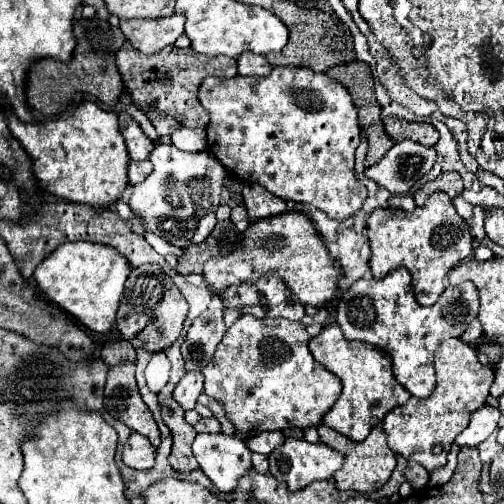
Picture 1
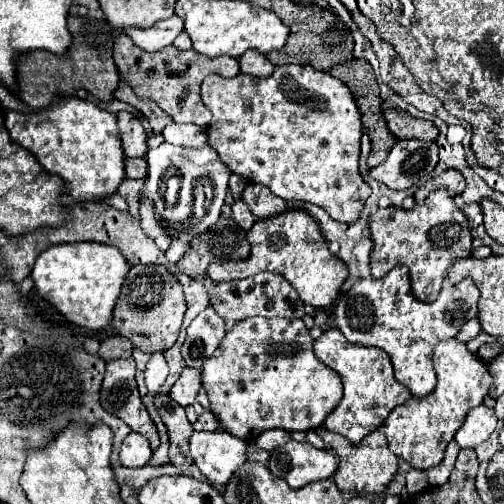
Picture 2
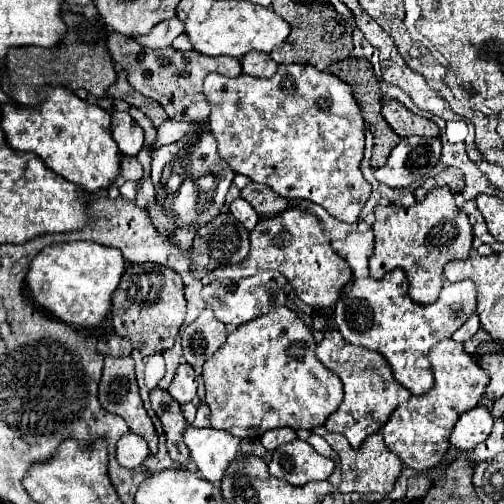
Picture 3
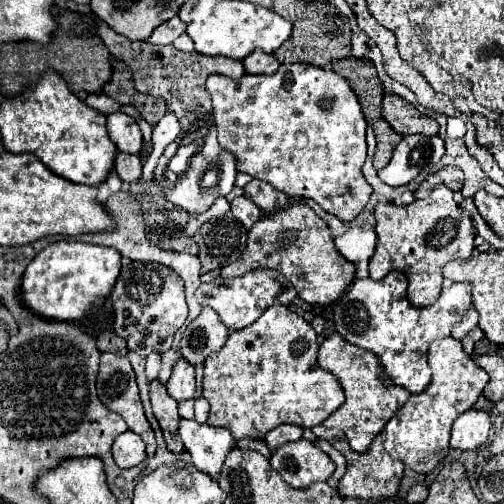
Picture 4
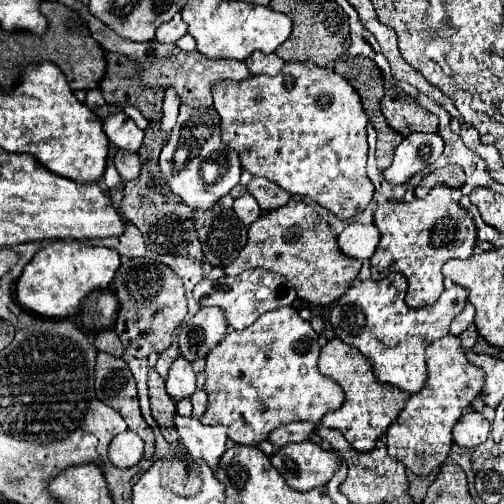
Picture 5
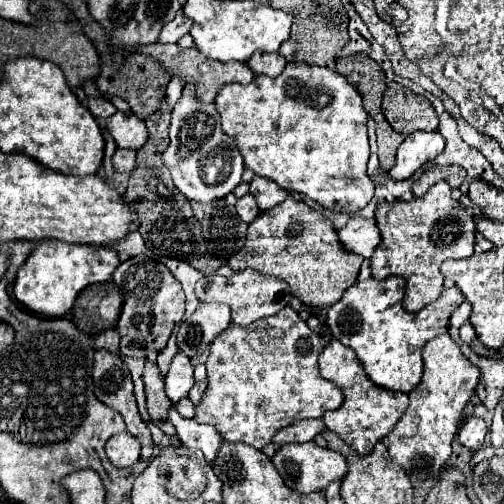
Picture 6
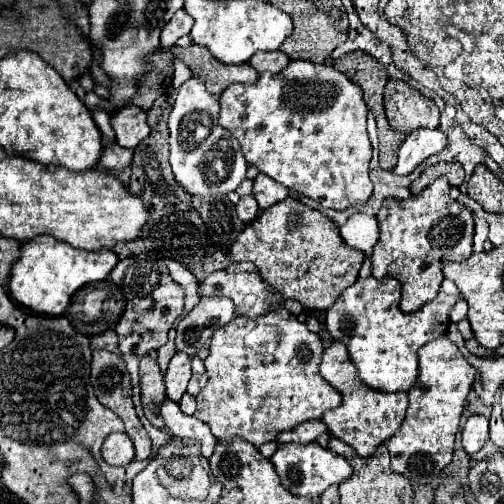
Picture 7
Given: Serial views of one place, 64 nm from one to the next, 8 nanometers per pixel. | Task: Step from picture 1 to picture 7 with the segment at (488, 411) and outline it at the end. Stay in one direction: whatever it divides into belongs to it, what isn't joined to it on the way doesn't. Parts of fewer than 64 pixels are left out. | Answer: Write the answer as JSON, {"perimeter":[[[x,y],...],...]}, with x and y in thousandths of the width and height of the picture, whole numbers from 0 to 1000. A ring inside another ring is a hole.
{"perimeter":[[[933,825],[917,853],[917,885],[921,893],[940,905],[960,877],[968,873],[968,833],[960,825]]]}

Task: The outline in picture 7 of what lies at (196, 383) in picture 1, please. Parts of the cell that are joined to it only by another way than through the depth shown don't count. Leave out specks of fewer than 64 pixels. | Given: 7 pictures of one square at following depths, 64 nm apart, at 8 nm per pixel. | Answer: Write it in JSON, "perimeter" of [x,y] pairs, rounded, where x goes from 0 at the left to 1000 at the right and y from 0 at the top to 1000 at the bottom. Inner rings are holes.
{"perimeter":[[[349,698],[345,710],[337,714],[333,738],[325,746],[329,758],[329,786],[341,798],[357,798],[361,782],[369,778],[369,766],[381,750],[381,730],[377,730],[377,710],[365,698]]]}

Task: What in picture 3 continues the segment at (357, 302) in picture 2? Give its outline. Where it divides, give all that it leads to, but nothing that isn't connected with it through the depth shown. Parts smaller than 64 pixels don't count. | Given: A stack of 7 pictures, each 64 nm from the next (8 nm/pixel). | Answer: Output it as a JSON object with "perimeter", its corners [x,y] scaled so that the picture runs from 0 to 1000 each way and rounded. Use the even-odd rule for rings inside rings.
{"perimeter":[[[786,532],[754,556],[702,556],[667,599],[663,635],[687,679],[758,698],[778,726],[782,750],[817,782],[833,786],[861,766],[861,742],[849,714],[857,683],[893,671],[940,619],[944,567],[937,556],[917,556],[905,563],[885,560],[873,575],[873,591],[861,603],[841,607],[825,603],[810,587],[810,552],[798,532]]]}

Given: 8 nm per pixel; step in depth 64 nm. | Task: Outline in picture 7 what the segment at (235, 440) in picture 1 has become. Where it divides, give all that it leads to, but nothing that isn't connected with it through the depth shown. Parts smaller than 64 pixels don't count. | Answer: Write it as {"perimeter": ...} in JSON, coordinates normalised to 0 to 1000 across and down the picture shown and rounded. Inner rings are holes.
{"perimeter":[[[329,794],[317,810],[317,821],[333,845],[333,857],[345,861],[349,869],[377,869],[377,873],[389,873],[397,877],[401,885],[401,905],[405,909],[417,909],[421,897],[425,897],[425,885],[433,881],[433,873],[425,869],[425,861],[417,857],[413,841],[397,837],[393,829],[385,825],[369,825],[361,821],[357,806],[341,794]]]}

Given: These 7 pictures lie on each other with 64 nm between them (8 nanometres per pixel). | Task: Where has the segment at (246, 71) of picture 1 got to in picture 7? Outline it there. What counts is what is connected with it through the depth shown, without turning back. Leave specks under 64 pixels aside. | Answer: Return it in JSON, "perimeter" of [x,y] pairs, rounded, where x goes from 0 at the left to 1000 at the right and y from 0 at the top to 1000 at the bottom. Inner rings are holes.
{"perimeter":[[[544,99],[544,103],[508,103],[492,123],[512,147],[520,147],[520,143],[552,147],[556,139],[563,139],[571,131],[575,115],[563,103]]]}

